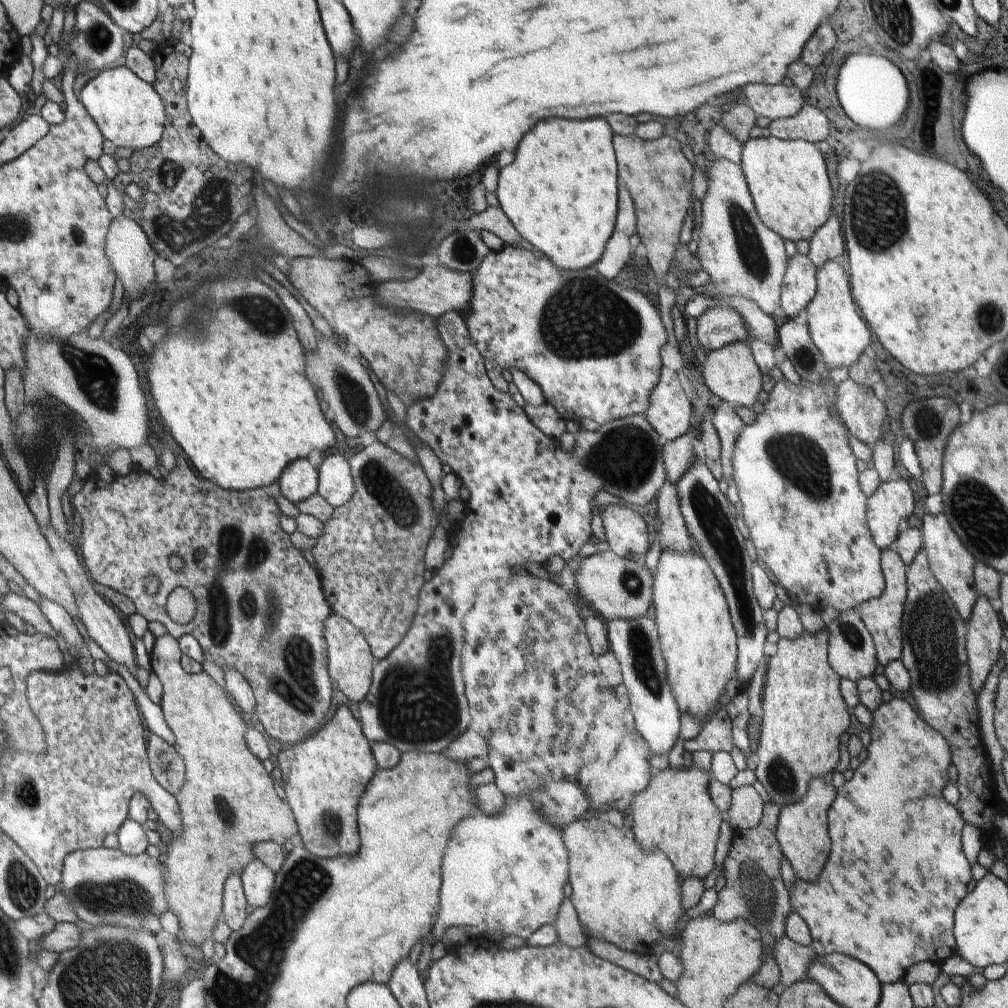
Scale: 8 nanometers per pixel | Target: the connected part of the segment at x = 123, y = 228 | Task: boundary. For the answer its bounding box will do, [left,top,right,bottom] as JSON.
[105,216,157,300]

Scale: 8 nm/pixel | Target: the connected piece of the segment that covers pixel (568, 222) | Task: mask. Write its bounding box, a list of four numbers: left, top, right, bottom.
[495,118,619,270]

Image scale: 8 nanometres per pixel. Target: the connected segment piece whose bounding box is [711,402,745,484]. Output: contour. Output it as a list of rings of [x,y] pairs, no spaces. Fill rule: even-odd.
[[[721,402],[721,406],[715,408],[715,412],[711,416],[711,424],[713,424],[713,428],[719,436],[719,444],[721,444],[721,474],[723,474],[723,480],[729,484],[729,480],[733,480],[731,458],[733,458],[735,438],[739,436],[739,430],[745,424],[735,414],[735,410],[729,402]]]

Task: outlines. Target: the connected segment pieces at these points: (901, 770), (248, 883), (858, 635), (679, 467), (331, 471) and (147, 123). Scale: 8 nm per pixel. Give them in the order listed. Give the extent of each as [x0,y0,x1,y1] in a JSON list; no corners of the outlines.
[[789,698,971,984],[241,858,275,908],[825,608,879,682],[661,436,695,484],[317,452,355,508],[77,66,165,152]]

